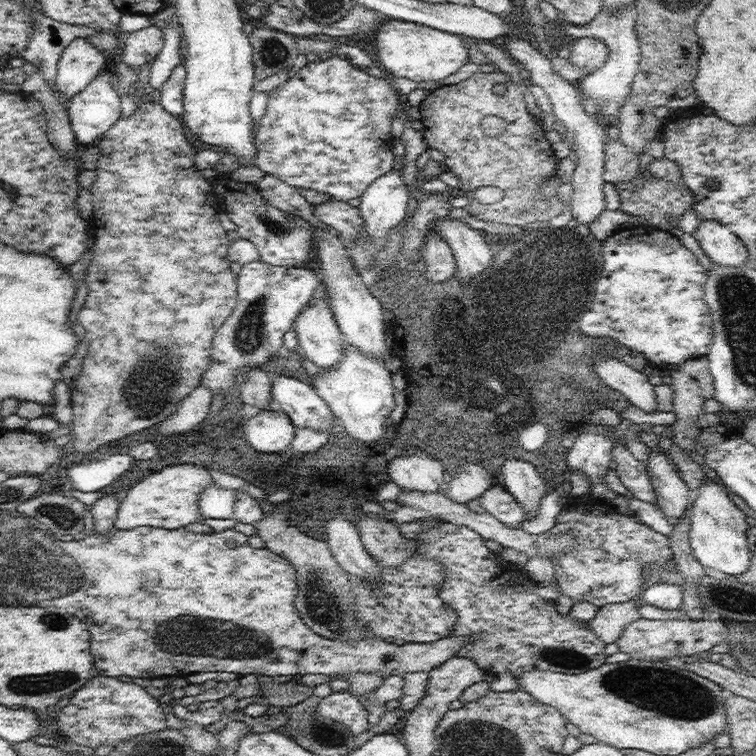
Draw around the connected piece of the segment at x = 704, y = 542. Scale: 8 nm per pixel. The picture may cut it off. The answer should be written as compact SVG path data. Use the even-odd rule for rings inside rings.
M706 479L697 489L698 496L692 504L692 522L689 531L689 541L699 563L709 572L719 575L736 576L748 570L753 555L747 545L747 531L745 514L738 509L725 486L712 479Z

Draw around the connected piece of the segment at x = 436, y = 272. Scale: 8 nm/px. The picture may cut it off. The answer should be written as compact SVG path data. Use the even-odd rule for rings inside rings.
M429 230L425 237L425 244L419 251L419 258L426 263L424 274L430 283L440 283L452 280L457 273L457 266L451 252L450 245L440 238L440 234Z

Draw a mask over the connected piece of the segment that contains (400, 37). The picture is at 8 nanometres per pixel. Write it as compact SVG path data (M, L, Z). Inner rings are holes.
M390 18L382 21L377 29L375 59L383 70L392 72L396 77L405 76L418 83L439 82L469 62L467 43L456 34L423 24Z

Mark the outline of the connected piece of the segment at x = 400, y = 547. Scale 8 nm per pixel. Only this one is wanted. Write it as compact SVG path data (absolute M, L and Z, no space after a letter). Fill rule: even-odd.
M366 514L358 522L364 548L378 558L380 569L396 568L415 554L415 540L406 539L390 520L378 514Z

